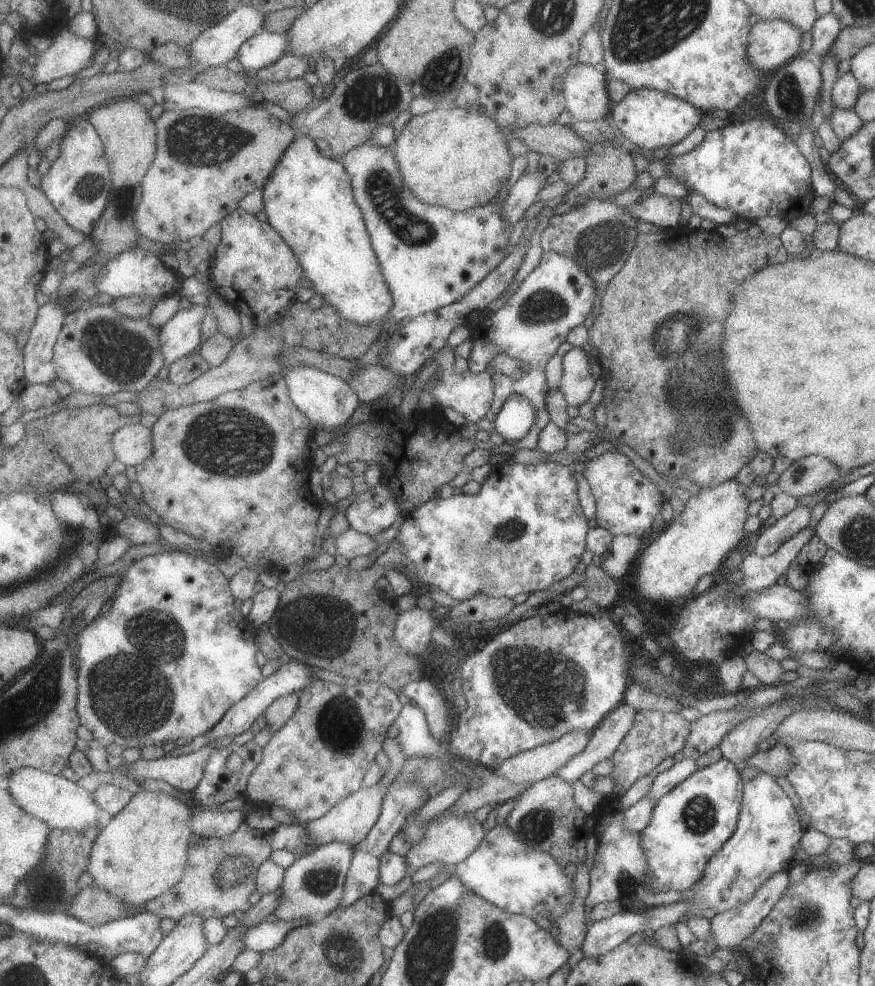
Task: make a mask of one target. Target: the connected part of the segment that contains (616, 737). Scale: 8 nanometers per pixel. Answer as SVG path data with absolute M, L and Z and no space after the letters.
M626 702L620 703L618 709L613 710L606 718L600 730L593 730L592 738L584 752L574 760L566 763L558 770L557 775L566 782L578 782L588 770L592 770L598 762L612 755L618 750L619 744L626 738L630 728L634 726L634 716L638 712Z

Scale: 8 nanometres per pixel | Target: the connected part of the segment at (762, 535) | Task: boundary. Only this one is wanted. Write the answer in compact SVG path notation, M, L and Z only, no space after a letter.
M798 504L792 512L778 519L774 525L763 526L758 531L759 537L751 551L761 557L774 554L781 544L809 526L812 516L810 512L812 507Z

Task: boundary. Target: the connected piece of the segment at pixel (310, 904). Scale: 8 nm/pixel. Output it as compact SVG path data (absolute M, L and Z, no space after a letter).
M336 841L297 858L288 868L286 881L280 890L283 902L275 912L278 918L288 922L307 923L337 911L346 898L348 877L356 854L357 847Z

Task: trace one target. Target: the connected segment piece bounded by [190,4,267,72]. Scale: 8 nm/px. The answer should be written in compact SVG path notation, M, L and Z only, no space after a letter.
M241 4L234 14L220 22L219 25L203 32L190 46L192 60L196 62L194 68L202 72L210 67L226 65L234 58L238 59L240 48L248 42L248 39L262 33L264 24L267 24L267 14L264 11L259 11L253 4Z

